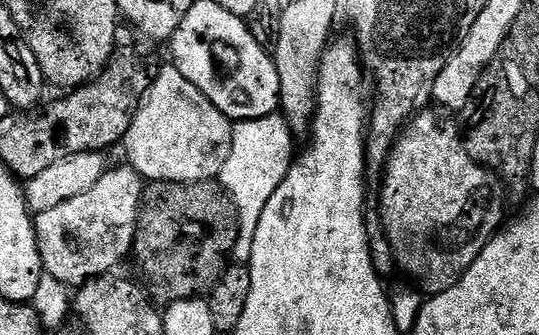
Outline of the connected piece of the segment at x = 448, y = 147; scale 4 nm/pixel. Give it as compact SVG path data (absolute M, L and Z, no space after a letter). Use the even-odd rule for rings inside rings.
M421 110L414 115L413 119L401 129L401 135L397 137L393 148L389 151L389 161L385 164L385 170L380 177L381 180L381 228L385 231L384 239L391 246L393 258L398 269L401 268L410 276L412 283L416 285L422 293L429 296L438 296L440 292L446 292L451 286L455 286L461 279L463 273L470 268L475 262L475 258L479 258L479 254L487 246L487 242L502 227L501 220L501 192L497 189L499 180L489 169L476 164L474 160L465 153L465 145L462 137L453 128L444 128L439 121L433 120L433 116L429 110Z

